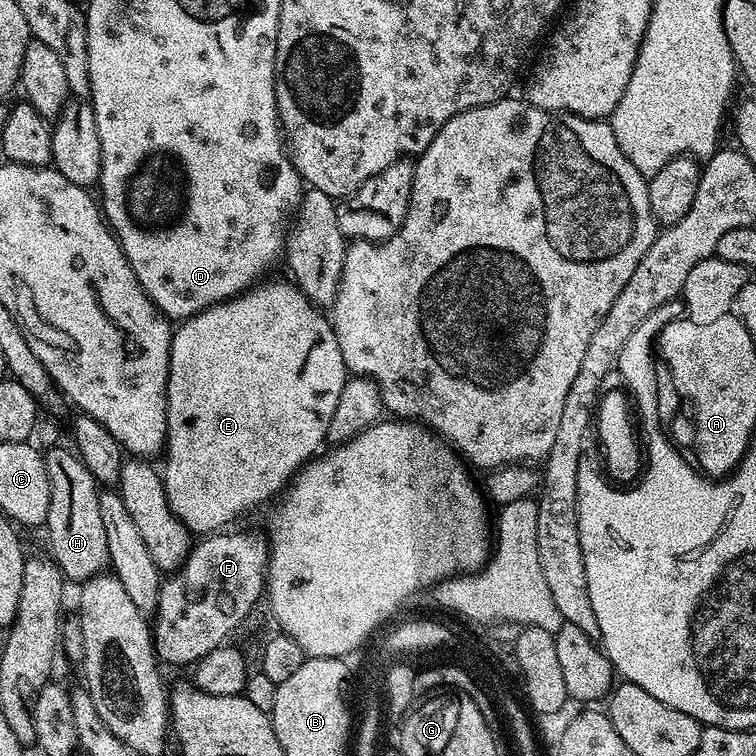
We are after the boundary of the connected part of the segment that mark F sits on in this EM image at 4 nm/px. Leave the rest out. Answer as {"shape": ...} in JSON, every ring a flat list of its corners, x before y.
{"shape":[[221,530,215,534,208,534,203,537,204,540,195,545,192,551,188,553,188,557,184,560,184,565,177,568,175,572,171,573,161,583,160,597,156,603,156,611,154,613,154,623,151,625,152,629,152,643,156,650,156,655,165,665,168,664,188,664,188,666,195,665,196,662,203,658,204,655,209,654,212,650,223,645,228,635,235,633,239,629,243,619,246,618,250,612,261,603,262,597,266,592,266,577,268,574,268,538,267,535,256,532,228,532,232,530]]}

